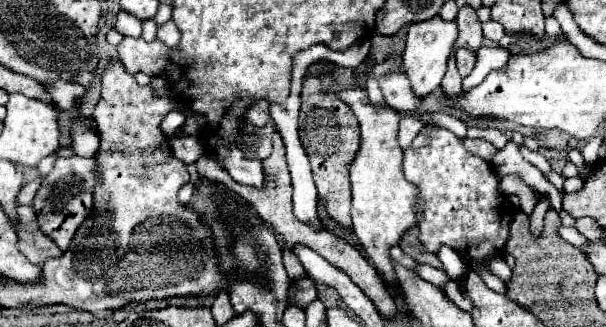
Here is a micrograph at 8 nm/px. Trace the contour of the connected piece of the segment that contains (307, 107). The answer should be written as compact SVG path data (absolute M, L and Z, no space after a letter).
M311 76L303 82L301 90L301 112L299 112L299 138L309 156L315 186L329 216L335 218L343 228L351 228L351 184L349 184L349 164L359 150L359 122L349 106L335 94L325 94L319 90L319 78Z

